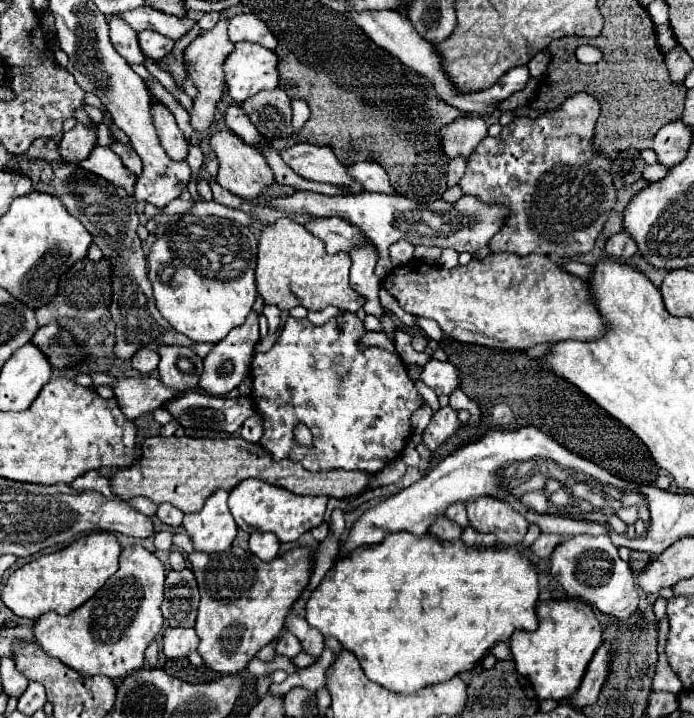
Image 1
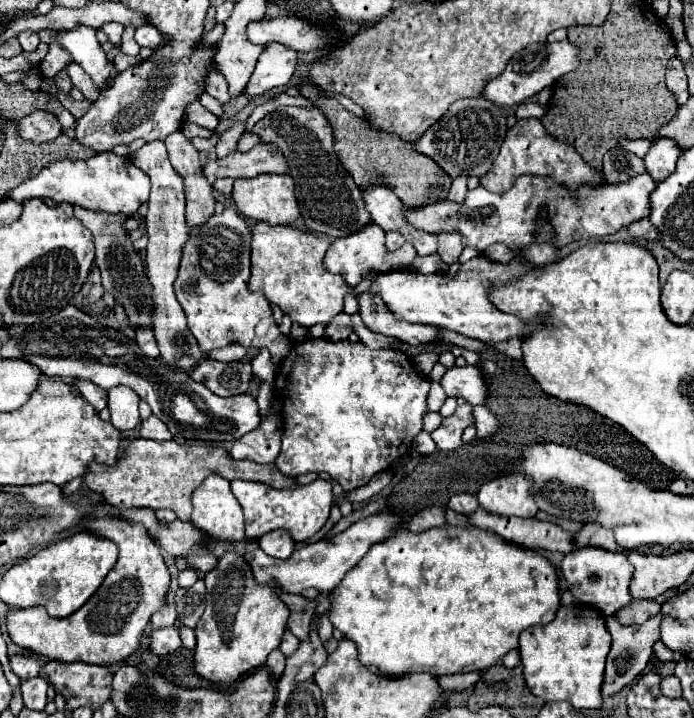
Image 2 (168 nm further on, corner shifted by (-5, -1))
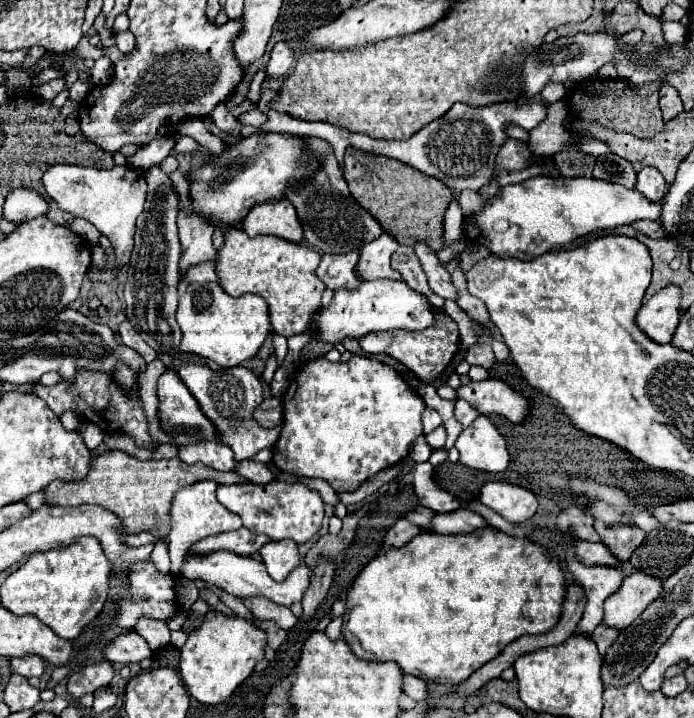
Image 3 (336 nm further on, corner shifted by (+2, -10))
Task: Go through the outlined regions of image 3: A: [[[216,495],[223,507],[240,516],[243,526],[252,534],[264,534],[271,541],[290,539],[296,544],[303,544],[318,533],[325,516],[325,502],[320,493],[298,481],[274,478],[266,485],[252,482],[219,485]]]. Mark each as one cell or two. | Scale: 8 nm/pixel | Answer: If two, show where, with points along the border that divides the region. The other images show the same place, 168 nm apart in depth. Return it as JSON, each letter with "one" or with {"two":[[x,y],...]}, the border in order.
{"A":"one"}

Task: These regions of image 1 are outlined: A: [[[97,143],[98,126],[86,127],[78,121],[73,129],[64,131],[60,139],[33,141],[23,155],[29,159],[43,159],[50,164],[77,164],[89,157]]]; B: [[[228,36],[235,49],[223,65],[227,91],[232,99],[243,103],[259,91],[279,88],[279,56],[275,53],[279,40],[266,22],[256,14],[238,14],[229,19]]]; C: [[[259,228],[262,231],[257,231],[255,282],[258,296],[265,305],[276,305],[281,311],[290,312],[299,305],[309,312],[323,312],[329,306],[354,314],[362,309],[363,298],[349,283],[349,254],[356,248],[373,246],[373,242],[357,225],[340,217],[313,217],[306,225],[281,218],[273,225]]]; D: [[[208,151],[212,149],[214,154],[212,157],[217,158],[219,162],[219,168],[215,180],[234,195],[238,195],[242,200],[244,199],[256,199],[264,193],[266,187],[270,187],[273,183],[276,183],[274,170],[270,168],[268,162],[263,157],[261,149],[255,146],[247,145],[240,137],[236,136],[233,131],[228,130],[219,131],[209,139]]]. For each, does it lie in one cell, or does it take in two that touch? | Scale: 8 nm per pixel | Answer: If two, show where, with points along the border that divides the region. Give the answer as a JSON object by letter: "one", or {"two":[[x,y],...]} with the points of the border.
{"A":{"two":[[58,139],[59,155],[67,163]]},"B":{"two":[[235,44],[238,41],[247,40],[258,42],[274,50]]},"C":{"two":[[305,225],[322,241],[324,248],[330,254],[336,252],[346,252],[348,254]]},"D":"one"}

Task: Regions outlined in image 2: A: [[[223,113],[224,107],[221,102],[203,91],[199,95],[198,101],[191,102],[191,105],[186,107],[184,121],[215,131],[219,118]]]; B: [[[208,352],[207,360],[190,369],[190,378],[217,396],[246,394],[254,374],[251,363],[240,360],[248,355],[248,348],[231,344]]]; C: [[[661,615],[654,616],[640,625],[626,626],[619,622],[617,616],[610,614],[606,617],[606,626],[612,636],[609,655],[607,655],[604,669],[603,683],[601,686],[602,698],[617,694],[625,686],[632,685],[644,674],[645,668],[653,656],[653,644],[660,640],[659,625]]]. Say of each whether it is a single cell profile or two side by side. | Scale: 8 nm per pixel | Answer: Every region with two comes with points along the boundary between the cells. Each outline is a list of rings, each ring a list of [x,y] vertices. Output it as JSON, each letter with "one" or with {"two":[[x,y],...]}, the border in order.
{"A":{"two":[[197,101],[208,109],[219,117]]},"B":{"two":[[209,358],[223,361],[237,359],[239,361]]},"C":"one"}

